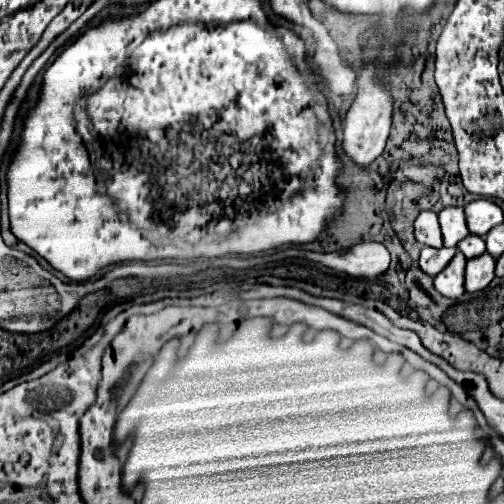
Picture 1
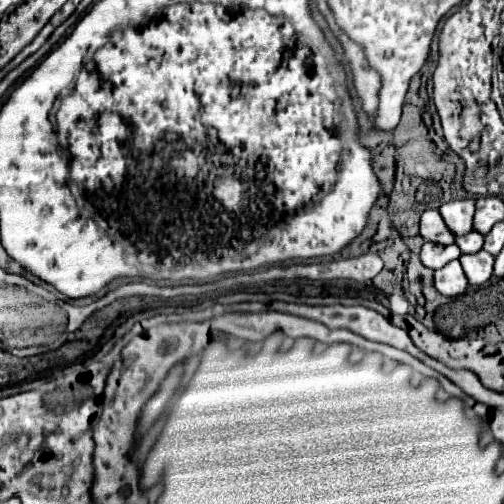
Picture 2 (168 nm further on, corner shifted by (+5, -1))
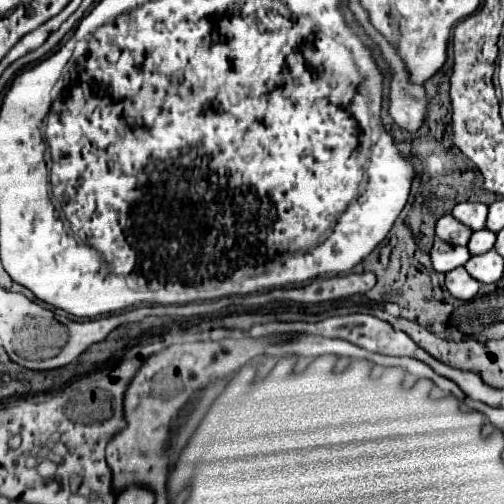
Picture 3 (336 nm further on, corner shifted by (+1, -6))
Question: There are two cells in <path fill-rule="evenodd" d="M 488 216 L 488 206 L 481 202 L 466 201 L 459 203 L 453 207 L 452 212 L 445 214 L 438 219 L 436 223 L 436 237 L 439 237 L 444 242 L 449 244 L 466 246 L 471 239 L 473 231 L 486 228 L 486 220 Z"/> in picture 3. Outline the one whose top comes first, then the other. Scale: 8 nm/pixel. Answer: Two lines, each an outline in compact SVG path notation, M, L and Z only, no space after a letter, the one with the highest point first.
M466 201L453 207L450 214L473 231L486 228L488 206L481 202Z
M450 213L445 214L438 219L436 223L436 237L449 244L466 246L471 239L473 229L465 226L459 219L453 217Z

